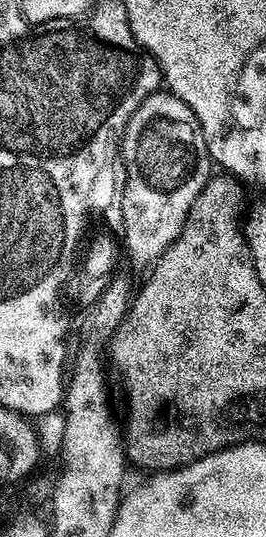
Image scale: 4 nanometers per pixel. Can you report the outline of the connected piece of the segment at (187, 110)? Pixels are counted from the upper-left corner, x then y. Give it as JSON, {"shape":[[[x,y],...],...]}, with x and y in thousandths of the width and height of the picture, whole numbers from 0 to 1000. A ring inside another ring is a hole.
{"shape":[[[594,169],[571,173],[526,199],[500,209],[470,250],[455,255],[451,298],[462,302],[462,322],[485,331],[462,337],[470,346],[470,408],[455,412],[466,426],[462,464],[481,484],[515,493],[571,497],[590,492],[628,467],[643,451],[688,430],[688,415],[718,393],[718,378],[733,378],[733,363],[763,356],[763,348],[793,328],[793,294],[778,281],[778,266],[763,259],[763,244],[748,236],[748,222],[733,222],[733,207],[688,192],[650,173]]]}

